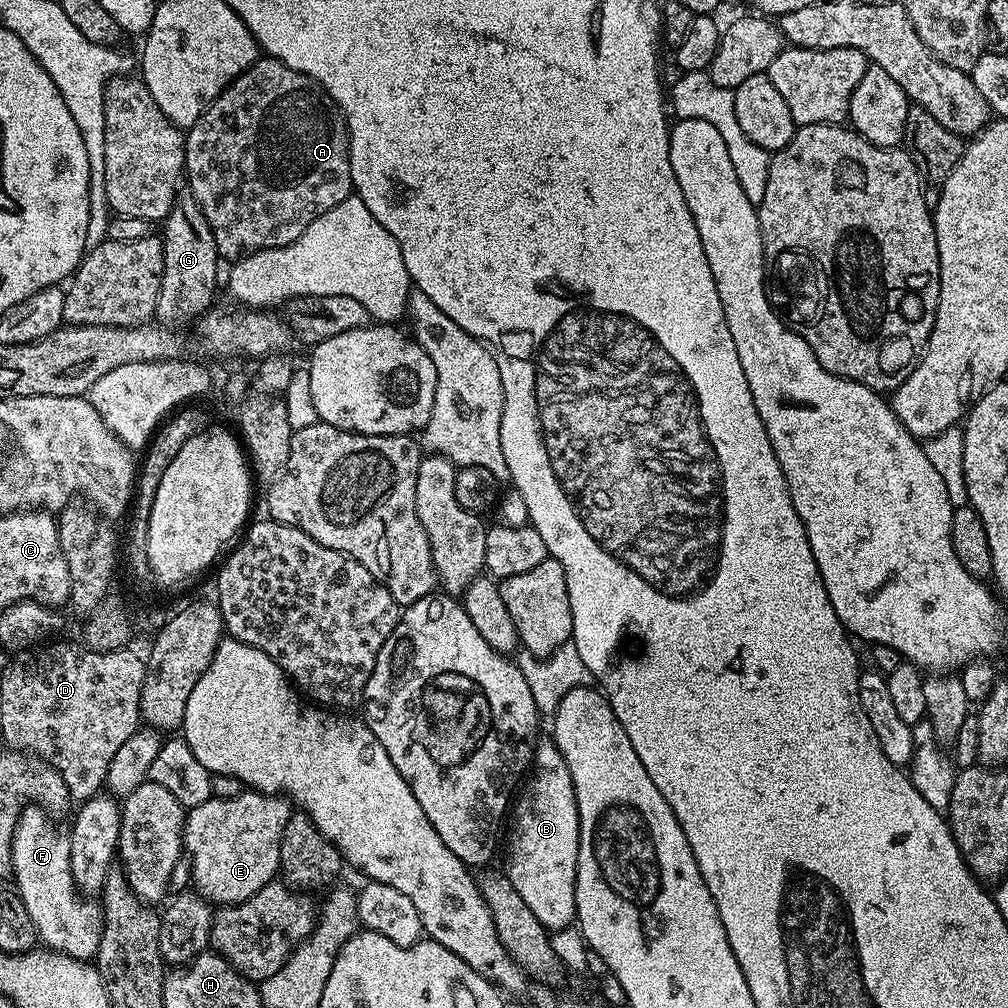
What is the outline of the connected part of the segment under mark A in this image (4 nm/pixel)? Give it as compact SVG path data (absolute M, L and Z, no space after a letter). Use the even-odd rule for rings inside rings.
M271 58L257 59L256 63L250 65L238 79L233 80L223 92L219 93L214 103L198 118L198 122L194 122L194 126L187 129L184 138L184 170L187 187L198 202L198 206L202 206L206 222L210 222L217 253L233 262L249 252L286 247L304 233L306 226L310 226L310 222L314 222L316 216L321 216L326 210L338 206L338 202L342 202L354 192L348 157L348 126L340 113L340 107L315 80L311 80L298 70L290 70L282 61Z

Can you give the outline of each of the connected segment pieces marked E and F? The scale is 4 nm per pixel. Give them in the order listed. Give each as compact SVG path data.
M255 790L241 791L239 796L231 796L225 800L213 798L202 802L198 806L187 809L184 817L184 852L186 856L193 862L193 872L191 883L194 885L195 891L203 896L205 900L216 906L227 906L230 904L240 904L246 898L250 898L254 894L258 894L258 890L262 890L262 886L273 883L277 879L280 871L280 851L282 850L282 832L286 830L286 822L292 816L294 811L293 805L289 803L283 795L269 794L267 792L258 792Z
M29 806L20 811L16 829L12 835L12 875L16 880L14 891L26 902L26 910L30 918L34 918L36 935L43 947L66 954L75 960L91 961L96 955L104 929L104 910L95 899L81 893L74 882L74 874L70 868L70 838L65 829L55 824L53 817L39 806Z

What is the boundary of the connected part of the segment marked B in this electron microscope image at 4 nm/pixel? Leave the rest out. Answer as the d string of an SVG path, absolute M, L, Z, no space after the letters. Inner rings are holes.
M551 738L541 739L532 751L527 780L523 785L524 793L522 788L515 797L511 813L512 841L508 844L506 875L514 890L518 890L522 902L530 906L534 918L538 918L544 928L570 928L576 918L576 867L580 841L578 802L574 798L574 782L570 782L566 758L562 758Z

